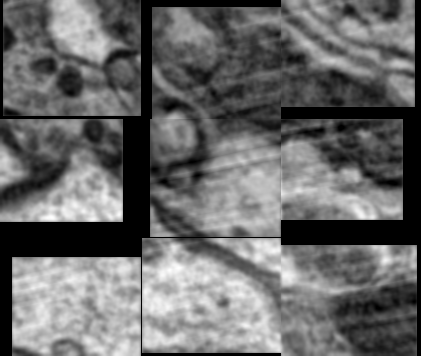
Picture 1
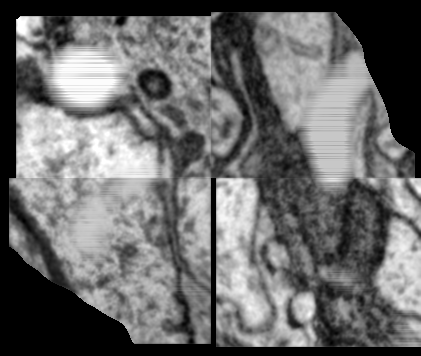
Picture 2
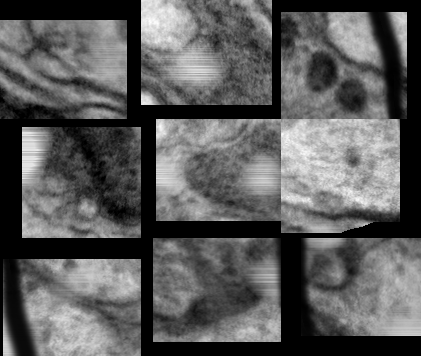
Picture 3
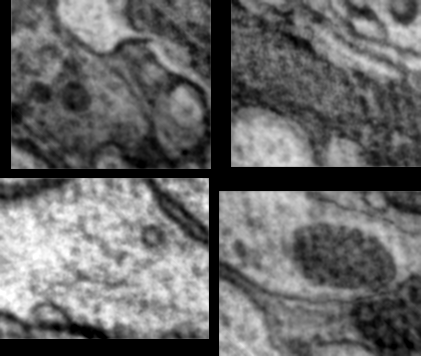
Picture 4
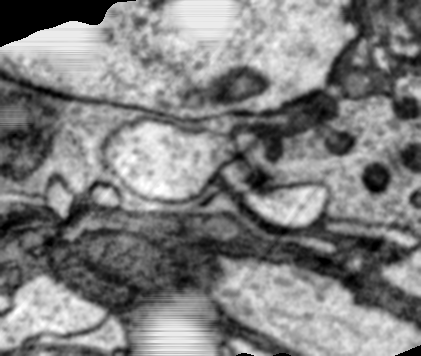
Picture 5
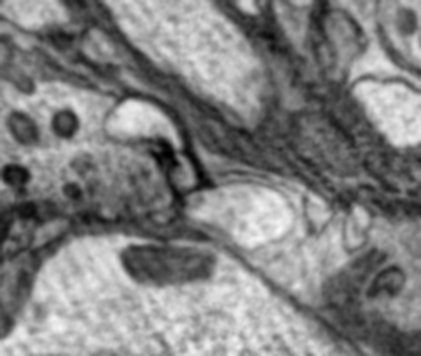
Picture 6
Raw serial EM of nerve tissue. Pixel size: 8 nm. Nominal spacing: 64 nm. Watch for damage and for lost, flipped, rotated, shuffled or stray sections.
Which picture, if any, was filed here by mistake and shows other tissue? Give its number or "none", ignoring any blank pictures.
none

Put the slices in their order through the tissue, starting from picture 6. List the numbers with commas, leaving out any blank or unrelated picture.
6, 5, 2, 3, 1, 4

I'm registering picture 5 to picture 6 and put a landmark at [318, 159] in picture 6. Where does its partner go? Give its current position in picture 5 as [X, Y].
[119, 238]

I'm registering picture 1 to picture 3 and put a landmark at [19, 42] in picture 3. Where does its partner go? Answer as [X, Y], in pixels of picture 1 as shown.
[331, 8]

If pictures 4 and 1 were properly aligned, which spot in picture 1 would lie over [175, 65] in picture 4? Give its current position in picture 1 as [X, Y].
[172, 88]

